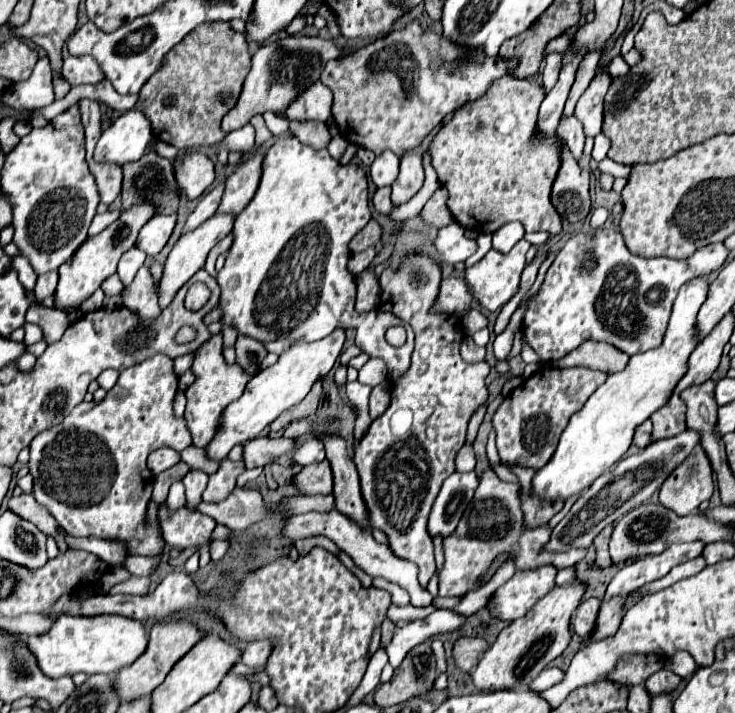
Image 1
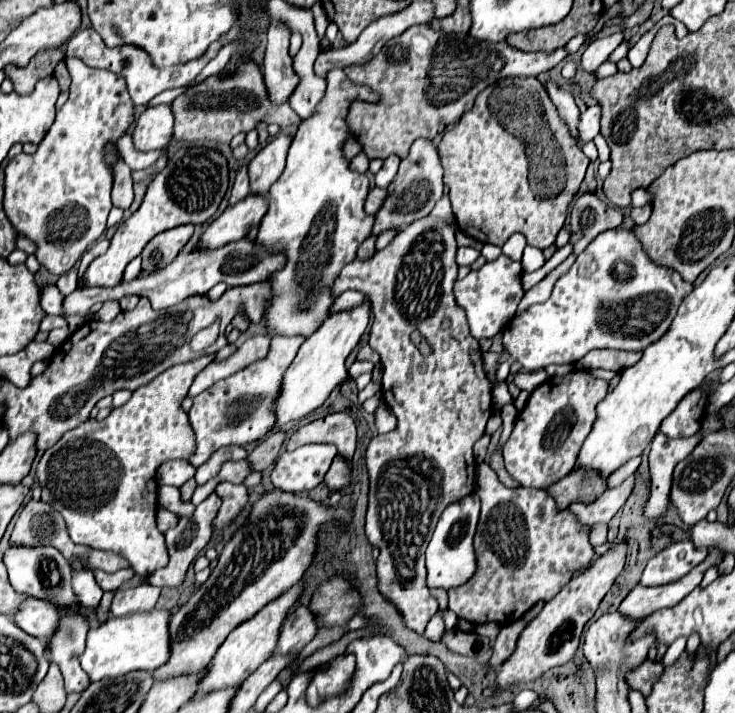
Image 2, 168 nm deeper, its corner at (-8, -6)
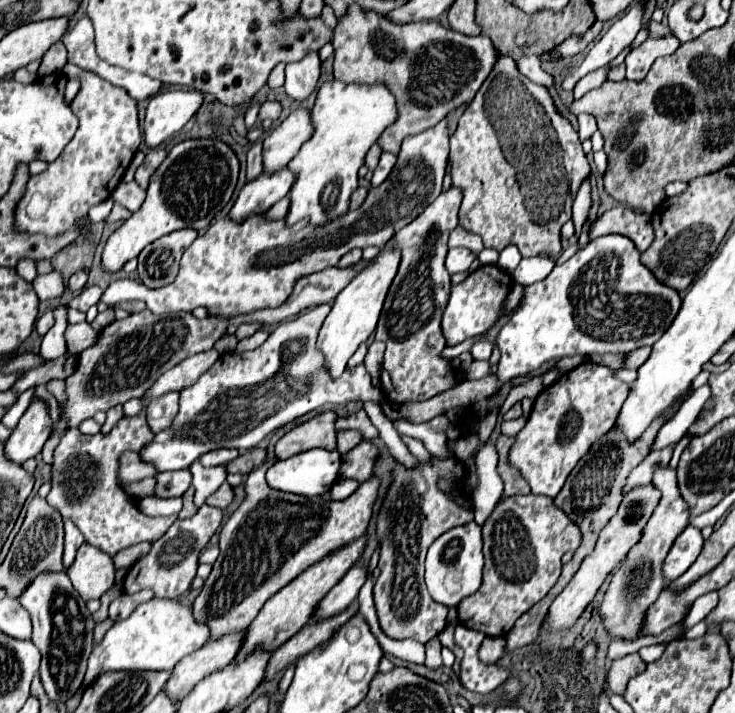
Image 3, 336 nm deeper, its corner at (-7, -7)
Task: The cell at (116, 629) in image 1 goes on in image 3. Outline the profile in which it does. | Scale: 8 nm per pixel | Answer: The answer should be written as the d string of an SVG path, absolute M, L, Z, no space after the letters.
M152 598L140 604L130 618L116 622L104 640L94 646L84 682L92 684L96 676L108 670L174 670L184 656L202 648L208 638L210 628L194 620L192 606L184 606L178 600Z

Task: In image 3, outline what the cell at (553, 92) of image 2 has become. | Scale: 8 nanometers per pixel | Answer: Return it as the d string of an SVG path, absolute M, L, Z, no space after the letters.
M524 56L524 58L516 60L516 68L518 68L520 74L524 74L526 78L530 78L536 84L542 84L542 86L552 86L554 84L552 76L546 74L540 68L540 58L538 56Z

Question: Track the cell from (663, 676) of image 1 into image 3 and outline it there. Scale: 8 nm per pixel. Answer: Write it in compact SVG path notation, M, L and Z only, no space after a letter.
M628 654L624 658L618 658L610 664L608 672L606 672L606 684L610 692L622 694L626 684L630 682L630 678L634 678L636 674L640 674L646 668L646 664L642 662L642 658L638 654Z

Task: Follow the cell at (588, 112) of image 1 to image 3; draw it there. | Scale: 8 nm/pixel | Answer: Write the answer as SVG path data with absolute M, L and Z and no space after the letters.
M580 114L578 116L578 134L580 134L580 140L586 140L586 138L590 138L594 132L596 132L596 120L594 120L594 116L590 116L590 114Z

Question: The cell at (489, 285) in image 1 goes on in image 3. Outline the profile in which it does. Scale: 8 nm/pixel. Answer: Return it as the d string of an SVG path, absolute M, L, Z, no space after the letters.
M480 266L462 284L452 286L448 306L442 314L442 334L446 338L446 346L456 346L466 338L484 334L500 316L502 302L506 300L510 288L512 288L510 274L500 270L498 266Z

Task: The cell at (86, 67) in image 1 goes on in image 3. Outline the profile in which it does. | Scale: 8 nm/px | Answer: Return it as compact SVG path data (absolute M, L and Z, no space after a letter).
M66 64L64 74L70 78L86 76L84 88L80 88L76 100L70 104L72 112L80 118L80 126L72 142L48 166L48 170L30 178L26 194L16 208L16 228L20 232L40 232L46 236L66 232L66 228L76 224L80 216L86 216L94 204L112 194L142 142L138 102L132 100L128 92L108 84L98 74L76 68L74 64Z

